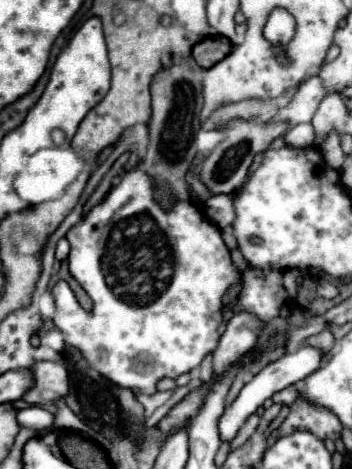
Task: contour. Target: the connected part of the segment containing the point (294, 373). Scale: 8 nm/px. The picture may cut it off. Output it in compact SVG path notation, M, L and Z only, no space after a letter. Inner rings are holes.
M302 344L294 354L284 354L280 360L270 362L268 366L264 366L264 368L252 378L252 382L248 382L248 384L242 388L242 392L238 394L238 398L234 400L234 404L224 410L224 416L220 418L220 424L218 424L218 426L220 426L220 438L230 442L230 440L238 434L238 430L240 430L240 426L246 422L246 418L248 418L250 414L254 414L254 412L262 406L262 402L264 402L266 398L272 398L274 392L284 390L286 386L296 384L296 382L304 380L306 376L310 376L312 372L316 372L316 370L320 368L320 364L322 364L322 356L324 356L324 352L320 352L318 348L312 348L312 346L308 346L308 344Z

